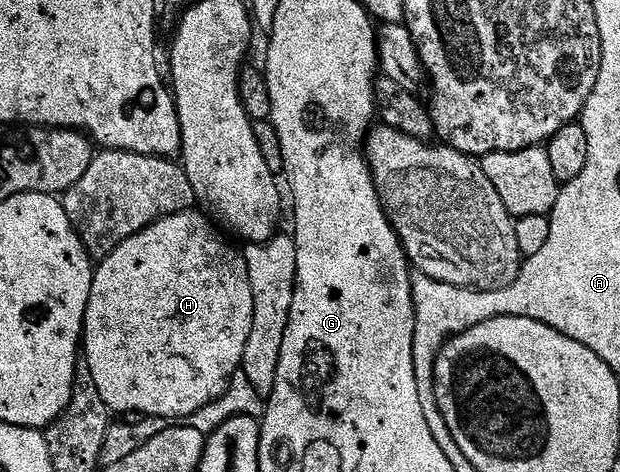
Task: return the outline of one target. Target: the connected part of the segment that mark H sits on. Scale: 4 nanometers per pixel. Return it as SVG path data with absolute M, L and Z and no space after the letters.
M195 208L182 210L179 214L170 214L152 226L146 226L141 232L129 236L129 240L122 242L108 258L102 259L94 267L95 279L91 285L87 315L83 321L81 350L85 355L85 365L93 376L93 384L97 384L97 392L101 392L101 400L105 400L108 411L116 415L119 413L119 416L185 420L227 391L231 375L242 367L245 344L249 344L249 332L253 328L253 288L249 288L249 272L242 253L238 249L234 250L222 236L224 237L206 213Z

